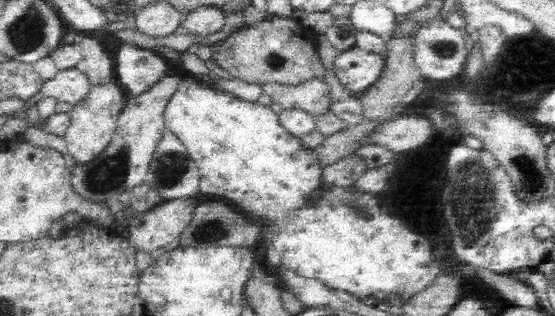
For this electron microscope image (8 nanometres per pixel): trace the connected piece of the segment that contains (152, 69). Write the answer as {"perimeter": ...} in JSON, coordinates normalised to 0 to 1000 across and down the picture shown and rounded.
{"perimeter":[[[222,133],[207,155],[205,250],[231,307],[265,288],[295,234],[303,203],[272,155]]]}

